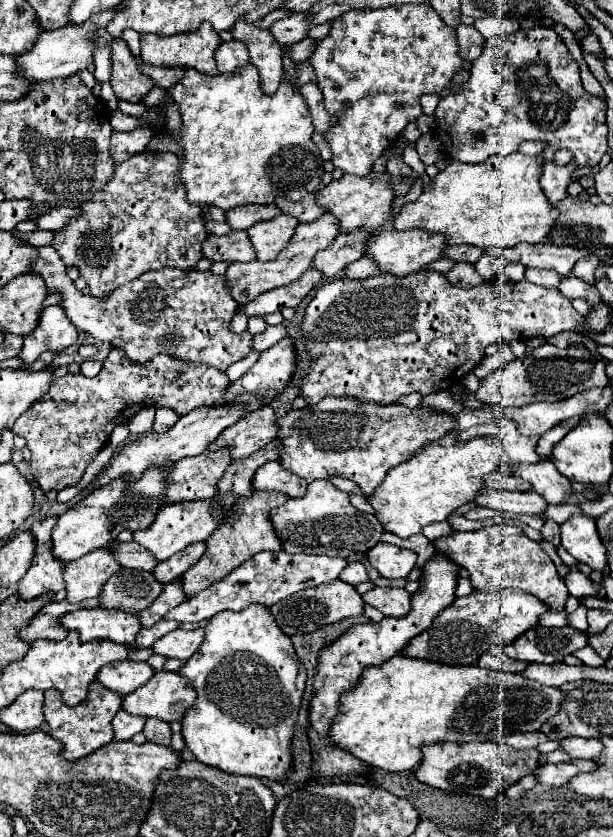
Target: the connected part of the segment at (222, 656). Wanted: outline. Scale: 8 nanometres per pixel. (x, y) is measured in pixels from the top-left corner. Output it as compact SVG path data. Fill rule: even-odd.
M250 605L242 611L216 613L204 629L202 645L178 673L186 677L196 691L196 701L184 711L180 723L186 747L198 761L216 765L228 773L268 777L272 781L290 773L290 737L304 693L306 669L296 657L290 637L280 631L266 605Z

